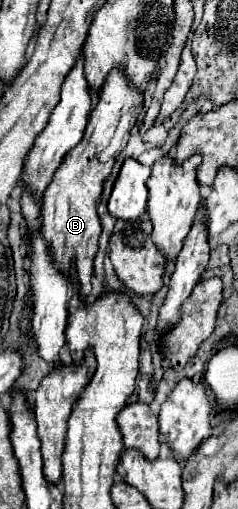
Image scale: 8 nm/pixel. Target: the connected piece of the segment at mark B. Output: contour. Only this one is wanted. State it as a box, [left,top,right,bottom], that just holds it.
[43,68,143,298]

